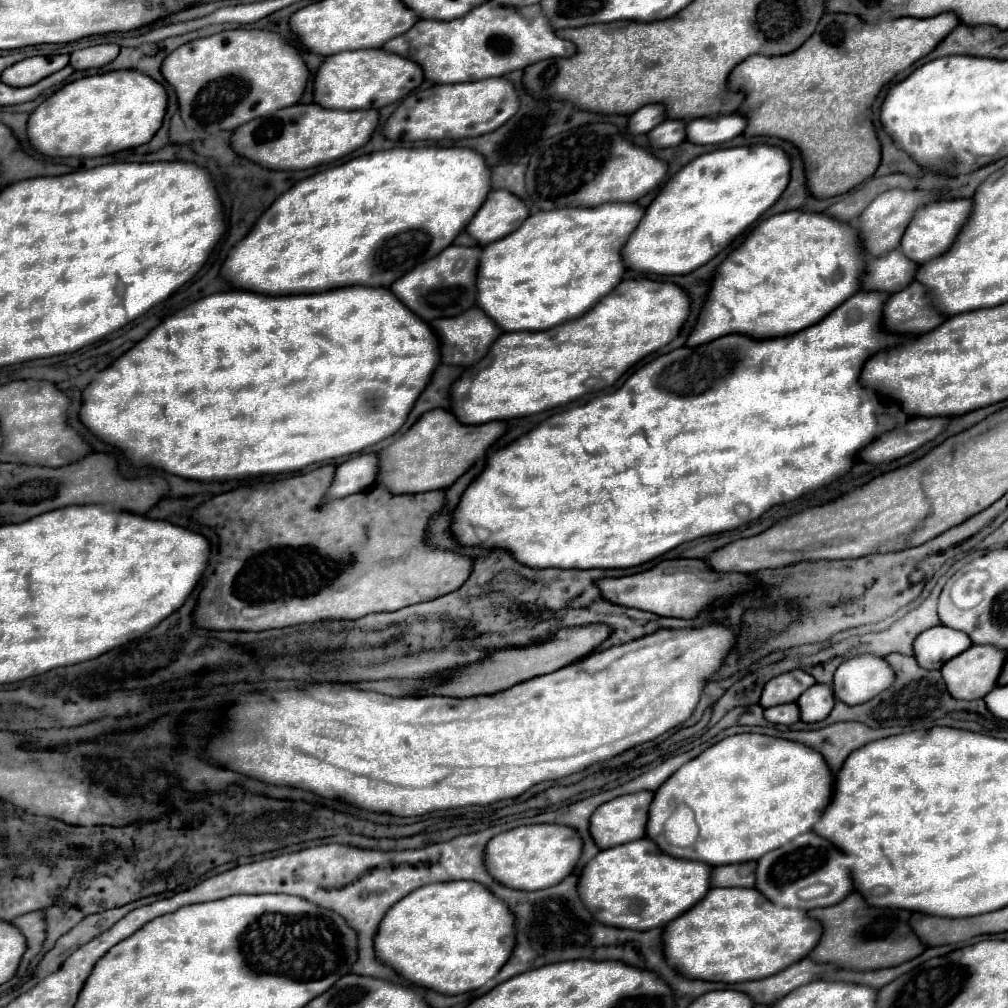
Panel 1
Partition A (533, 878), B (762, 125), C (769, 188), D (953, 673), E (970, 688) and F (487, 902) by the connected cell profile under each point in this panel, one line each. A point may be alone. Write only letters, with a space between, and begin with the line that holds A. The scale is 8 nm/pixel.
A
B
C
D E
F

